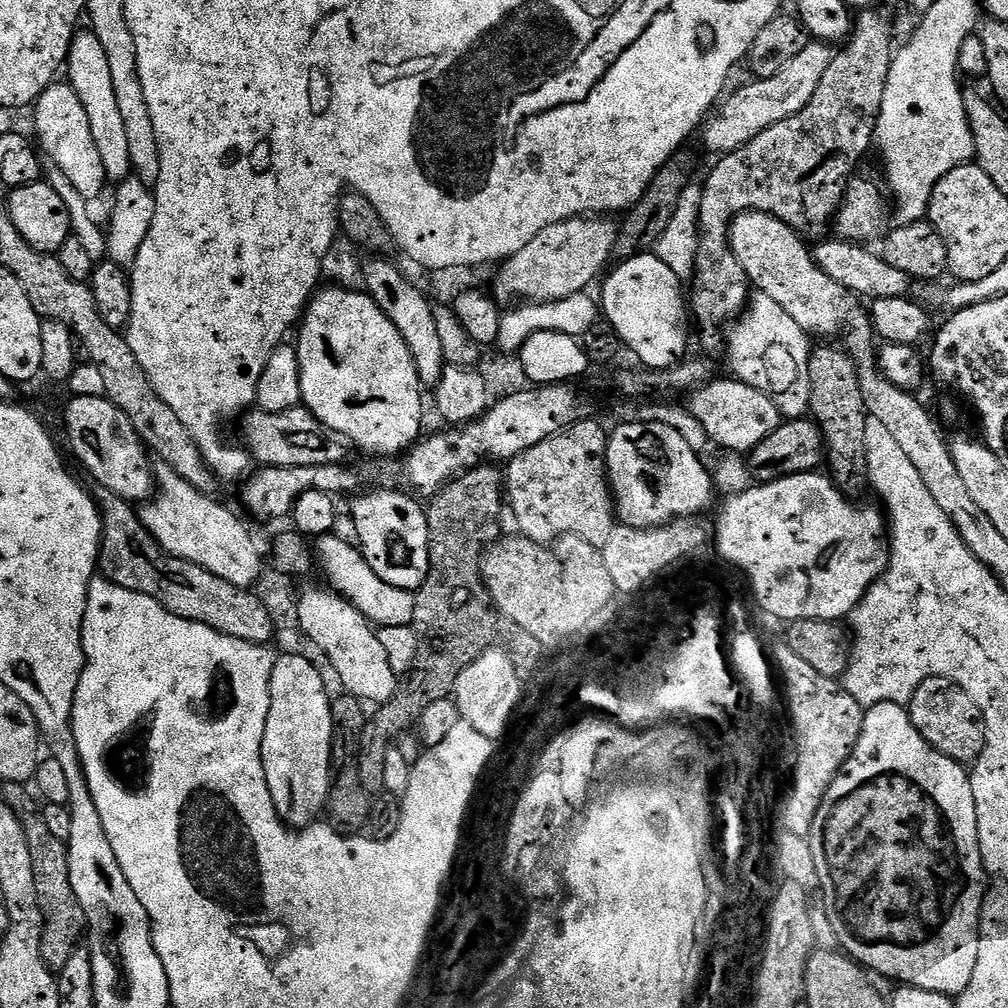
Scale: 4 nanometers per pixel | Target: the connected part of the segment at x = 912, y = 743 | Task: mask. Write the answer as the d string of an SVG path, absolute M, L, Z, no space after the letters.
M875 704L873 708L865 711L862 734L842 770L826 790L824 800L818 806L818 814L814 814L814 822L808 831L806 843L806 852L812 858L818 888L820 884L820 892L824 895L824 912L828 915L828 924L832 927L837 942L841 944L837 945L851 959L865 969L881 972L893 982L920 988L922 991L934 991L955 998L962 990L966 990L966 986L970 986L970 977L973 976L974 966L978 962L980 915L984 909L986 895L986 873L978 838L978 810L974 810L972 778L965 765L934 750L928 745L926 738L922 738L922 734L914 730L914 722L910 722L905 705Z

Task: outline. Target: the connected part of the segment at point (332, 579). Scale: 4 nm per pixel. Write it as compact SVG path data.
M360 551L336 552L333 556L326 557L324 576L328 579L327 587L353 604L373 625L380 628L411 625L414 618L415 591L390 586L390 582L382 582L382 578L378 578L378 574L370 570Z

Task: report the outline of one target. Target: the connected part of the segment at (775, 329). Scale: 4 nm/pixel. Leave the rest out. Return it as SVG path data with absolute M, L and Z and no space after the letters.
M756 292L751 297L750 307L731 325L730 331L732 333L726 336L726 348L728 344L728 364L732 367L731 375L737 380L754 386L754 390L762 390L762 394L766 394L770 402L778 406L781 417L788 420L801 419L809 411L812 381L808 373L808 363L812 357L814 344L809 333L804 332L802 326L798 326L798 322L794 322L794 318L790 318L786 310L782 310L782 306L778 306L774 298L761 292Z

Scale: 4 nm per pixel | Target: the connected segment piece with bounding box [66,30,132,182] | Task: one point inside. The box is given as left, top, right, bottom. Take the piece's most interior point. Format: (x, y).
(88, 70)

